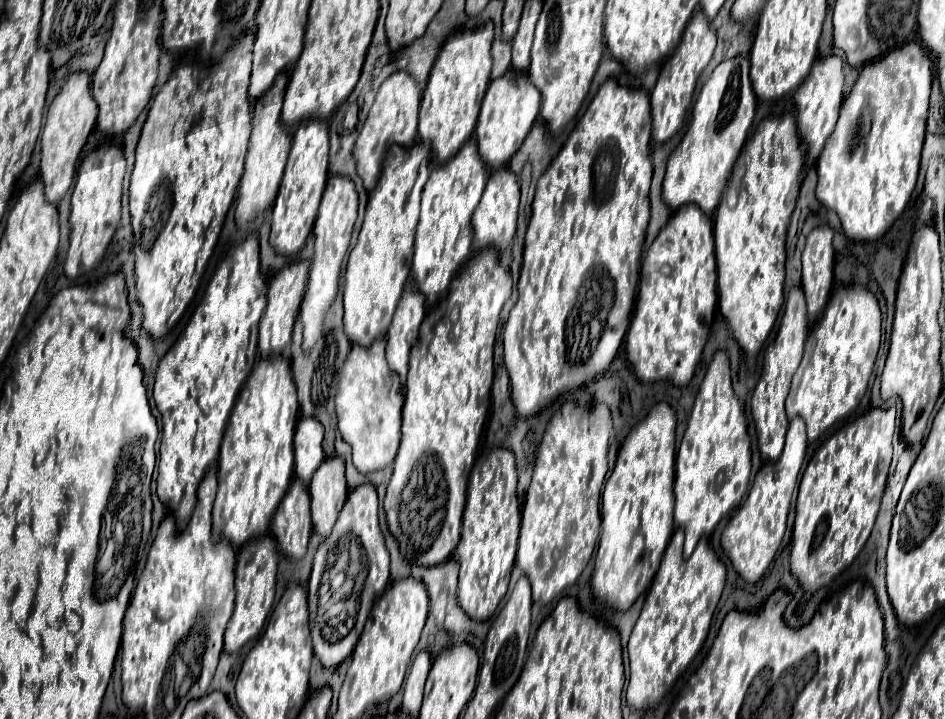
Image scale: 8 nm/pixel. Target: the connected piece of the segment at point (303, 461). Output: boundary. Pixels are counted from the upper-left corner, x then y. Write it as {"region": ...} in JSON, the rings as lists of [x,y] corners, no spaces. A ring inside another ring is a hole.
{"region":[[[300,418],[294,436],[294,456],[296,456],[294,468],[296,476],[306,486],[310,484],[312,474],[326,458],[322,450],[322,438],[324,438],[324,428],[316,418]]]}

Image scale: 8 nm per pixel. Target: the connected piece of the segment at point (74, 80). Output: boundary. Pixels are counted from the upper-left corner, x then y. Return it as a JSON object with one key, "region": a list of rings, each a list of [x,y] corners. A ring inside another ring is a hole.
{"region":[[[86,72],[72,74],[66,84],[62,86],[60,94],[54,98],[44,132],[42,132],[42,164],[40,164],[40,174],[44,180],[44,192],[48,202],[56,204],[62,200],[62,196],[70,190],[76,174],[76,164],[80,158],[80,152],[96,124],[98,116],[98,106],[96,100],[90,94],[90,76]]]}

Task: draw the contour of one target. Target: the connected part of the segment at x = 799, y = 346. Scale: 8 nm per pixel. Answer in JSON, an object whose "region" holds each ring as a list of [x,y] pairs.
{"region":[[[792,288],[788,294],[788,300],[786,300],[786,310],[784,310],[784,316],[780,322],[780,330],[776,334],[774,344],[770,346],[770,354],[766,354],[766,358],[764,358],[762,378],[752,394],[752,416],[754,416],[754,424],[756,424],[758,448],[760,448],[762,460],[776,462],[776,458],[780,458],[780,454],[782,454],[784,438],[786,438],[786,430],[788,430],[784,400],[788,396],[792,376],[802,360],[806,336],[808,336],[808,318],[806,318],[804,292],[800,288]]]}

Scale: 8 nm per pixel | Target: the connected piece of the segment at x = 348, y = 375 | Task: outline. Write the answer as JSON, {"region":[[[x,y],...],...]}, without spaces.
{"region":[[[376,340],[370,348],[352,346],[342,370],[336,392],[336,412],[338,430],[342,438],[352,446],[352,460],[358,472],[368,474],[390,466],[396,458],[400,446],[400,420],[404,394],[400,390],[400,380],[388,368],[384,356],[384,340]]]}

